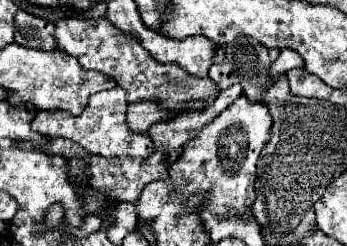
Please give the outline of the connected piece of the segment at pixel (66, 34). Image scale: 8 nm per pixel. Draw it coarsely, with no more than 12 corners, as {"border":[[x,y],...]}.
{"border":[[65,17],[57,47],[113,77],[129,103],[185,101],[219,91],[209,77],[153,61],[109,19]]}

